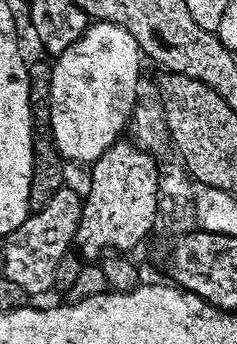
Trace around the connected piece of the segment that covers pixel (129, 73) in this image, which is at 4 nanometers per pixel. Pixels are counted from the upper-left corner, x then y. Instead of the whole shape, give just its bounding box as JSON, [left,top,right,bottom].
[50,21,142,163]

